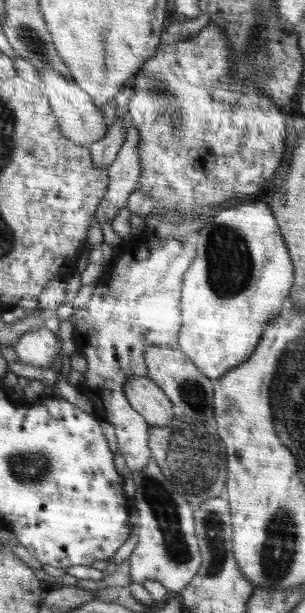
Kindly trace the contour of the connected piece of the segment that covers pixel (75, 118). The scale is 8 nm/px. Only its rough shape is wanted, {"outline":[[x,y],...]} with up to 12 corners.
{"outline":[[35,68],[64,135],[92,146],[106,135],[102,111],[70,76]]}

